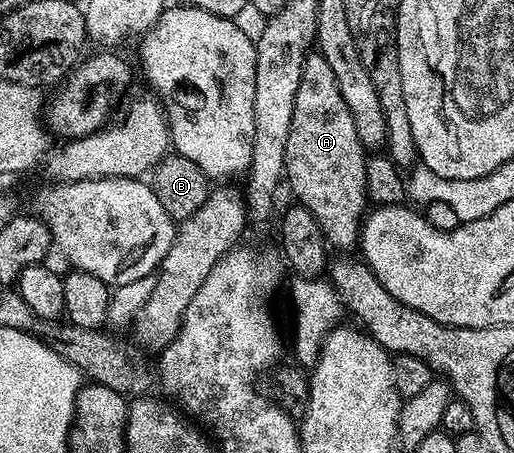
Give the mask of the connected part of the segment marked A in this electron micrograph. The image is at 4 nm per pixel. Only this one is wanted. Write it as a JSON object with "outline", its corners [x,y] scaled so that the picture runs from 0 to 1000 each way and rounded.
{"outline":[[[601,117],[591,128],[588,174],[580,188],[580,205],[572,214],[572,258],[564,258],[564,305],[556,309],[553,393],[556,413],[568,419],[568,430],[576,437],[570,442],[582,455],[603,461],[603,470],[611,470],[611,488],[619,488],[632,530],[648,547],[691,547],[700,525],[704,486],[716,448],[710,349],[712,329],[696,311],[689,258],[681,258],[681,241],[673,241],[673,223],[665,223],[658,177],[650,172],[634,126],[626,126],[621,117]]]}

